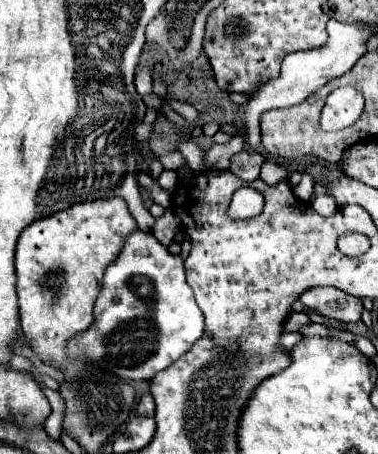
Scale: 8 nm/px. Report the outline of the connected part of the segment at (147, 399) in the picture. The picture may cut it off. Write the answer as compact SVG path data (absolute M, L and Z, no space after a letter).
M144 393L140 397L140 403L136 407L136 413L142 413L142 415L154 415L154 399L150 393Z

